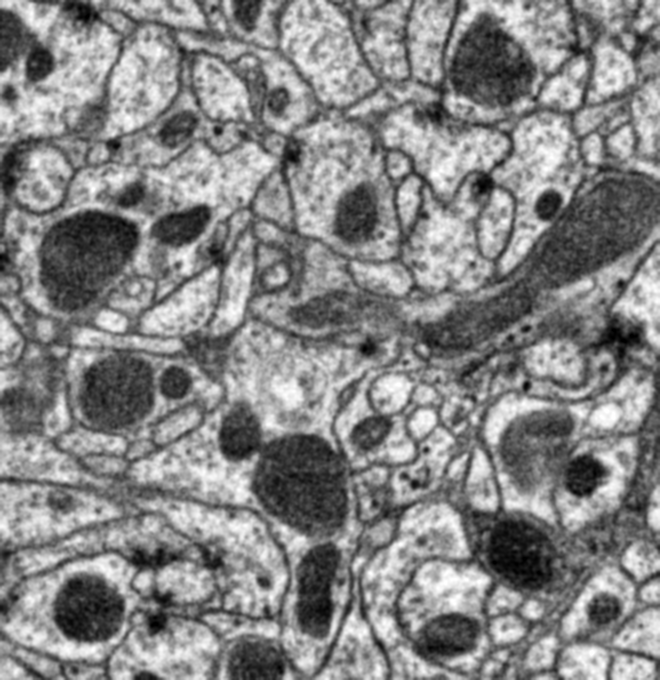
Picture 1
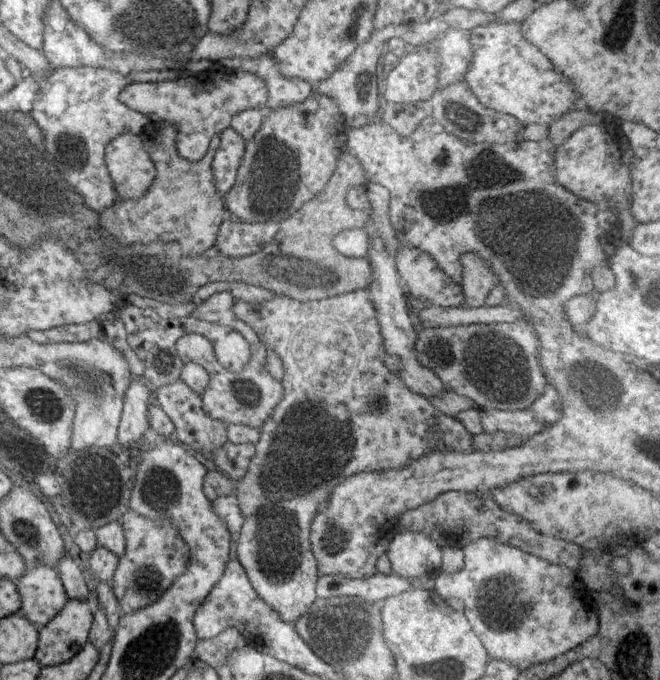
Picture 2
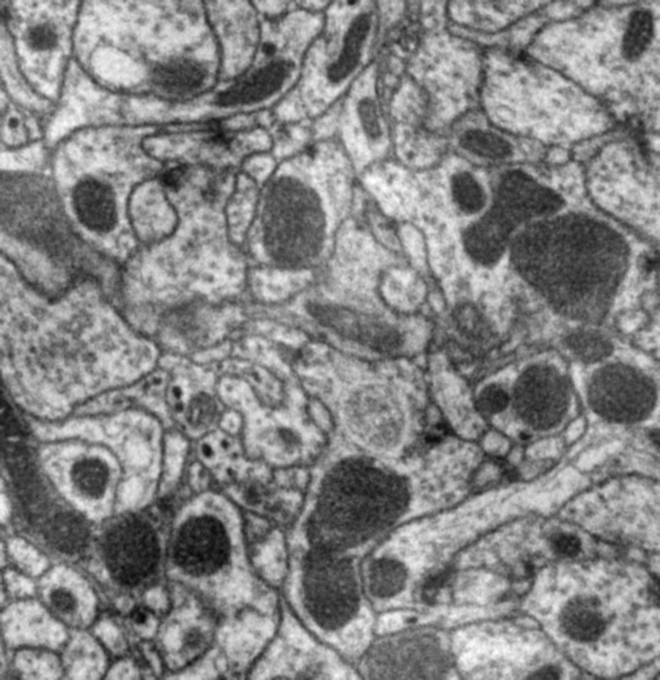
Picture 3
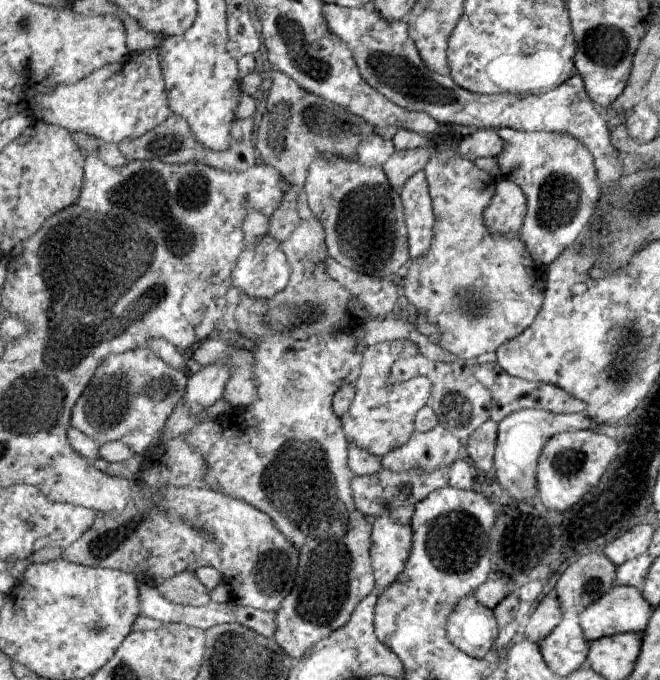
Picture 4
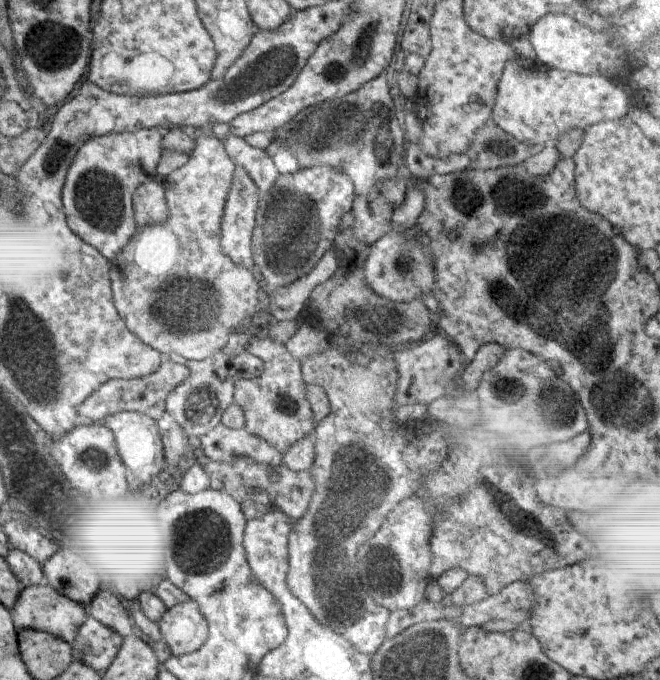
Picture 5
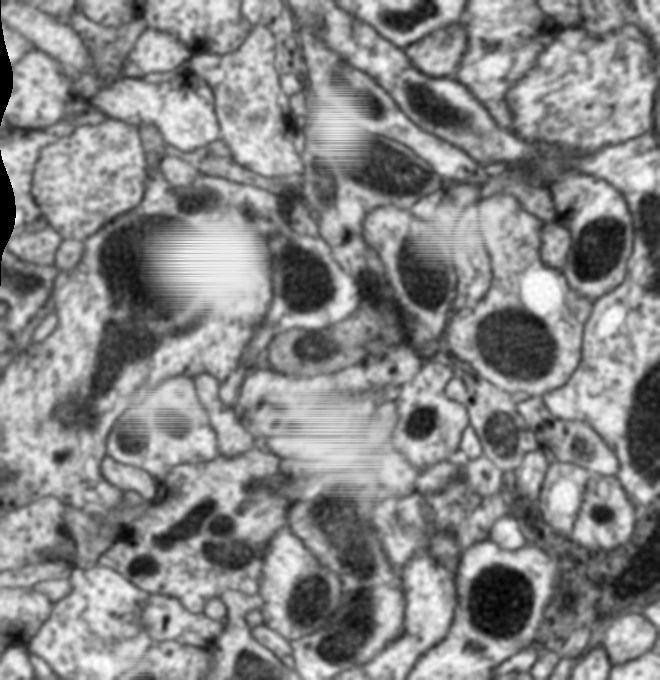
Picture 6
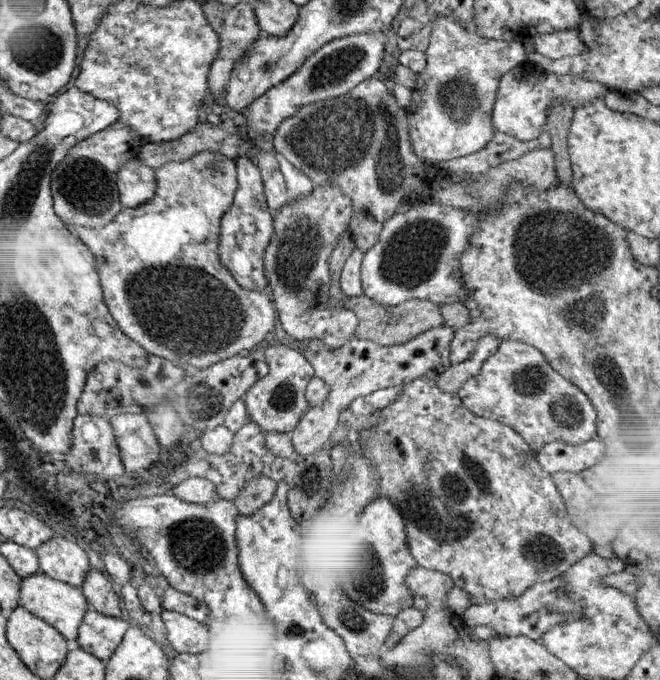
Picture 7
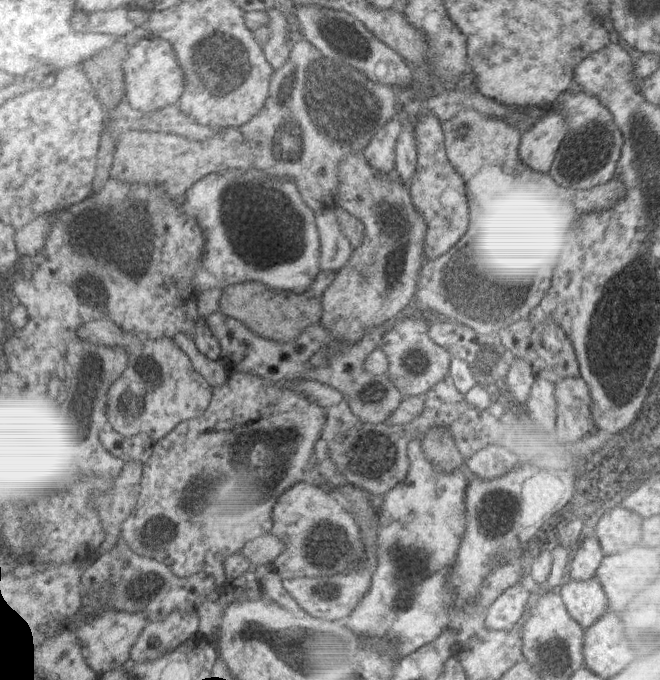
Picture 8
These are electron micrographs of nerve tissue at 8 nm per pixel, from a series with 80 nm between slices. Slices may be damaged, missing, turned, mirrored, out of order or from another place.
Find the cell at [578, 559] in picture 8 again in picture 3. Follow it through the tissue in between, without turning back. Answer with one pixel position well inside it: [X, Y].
[104, 631]

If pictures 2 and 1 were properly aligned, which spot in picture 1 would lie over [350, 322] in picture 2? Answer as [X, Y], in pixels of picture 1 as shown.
[265, 358]

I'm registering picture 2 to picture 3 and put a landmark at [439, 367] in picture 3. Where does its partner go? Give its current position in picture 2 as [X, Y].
[384, 308]

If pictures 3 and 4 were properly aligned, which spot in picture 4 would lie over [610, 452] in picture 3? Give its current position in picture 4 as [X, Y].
[39, 465]

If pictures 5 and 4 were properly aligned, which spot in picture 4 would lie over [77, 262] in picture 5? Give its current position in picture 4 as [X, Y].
[582, 262]

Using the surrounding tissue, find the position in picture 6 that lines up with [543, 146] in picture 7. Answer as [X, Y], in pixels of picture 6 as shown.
[174, 157]

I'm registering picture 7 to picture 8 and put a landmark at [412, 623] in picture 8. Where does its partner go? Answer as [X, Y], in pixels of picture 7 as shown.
[284, 647]

